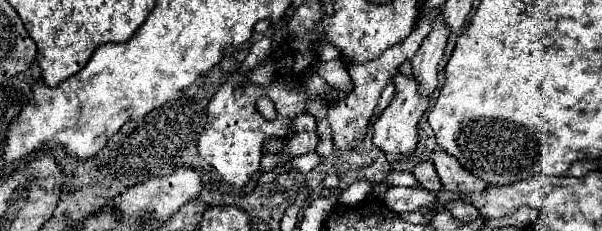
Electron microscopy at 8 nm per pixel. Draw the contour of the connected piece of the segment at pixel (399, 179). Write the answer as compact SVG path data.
M390 171L384 179L384 185L386 187L394 187L394 185L404 185L404 187L414 187L418 185L418 181L414 179L412 173L408 171Z

